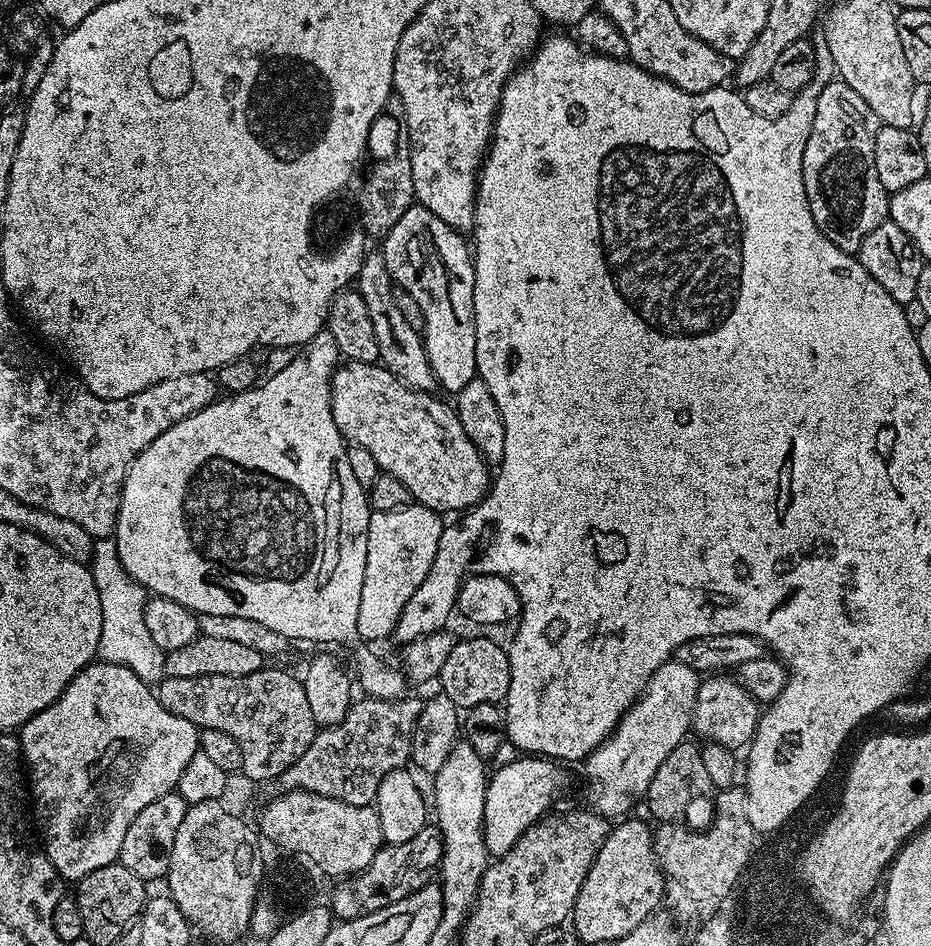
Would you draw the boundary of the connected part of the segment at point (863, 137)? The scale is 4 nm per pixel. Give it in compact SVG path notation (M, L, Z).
M834 78L818 94L818 114L814 114L814 126L808 135L806 150L802 158L802 174L806 186L806 198L810 202L810 214L814 214L814 222L818 230L834 246L843 252L859 253L862 242L870 230L889 219L888 202L890 193L884 189L882 182L878 182L878 170L874 170L874 138L882 127L880 120L862 102L862 97L845 80Z

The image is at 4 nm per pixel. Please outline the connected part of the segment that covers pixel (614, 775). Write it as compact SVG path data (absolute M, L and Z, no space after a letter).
M669 658L665 664L658 666L646 682L643 692L637 696L628 713L616 723L616 729L608 739L602 741L583 761L584 776L588 779L588 800L593 809L605 818L624 818L636 803L643 801L648 795L650 778L654 778L654 770L666 762L666 754L678 745L685 743L692 726L694 702L698 694L698 686L702 679L701 673L690 670L690 666L682 666L675 658Z

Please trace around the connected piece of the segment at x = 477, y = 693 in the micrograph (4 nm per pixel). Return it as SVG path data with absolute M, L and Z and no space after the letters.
M472 636L469 640L457 639L446 662L442 662L439 684L439 691L450 698L457 709L467 710L483 703L499 705L510 690L510 662L505 645L495 644L484 636Z

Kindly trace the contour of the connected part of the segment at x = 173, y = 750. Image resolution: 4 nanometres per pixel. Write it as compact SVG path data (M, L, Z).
M97 659L95 662L87 664L68 683L63 694L50 706L46 706L46 710L34 714L26 723L20 725L18 739L22 760L26 765L26 776L30 781L30 792L31 795L32 792L36 795L36 812L40 815L41 822L44 823L44 840L42 836L44 853L48 855L54 870L58 870L60 877L68 882L79 882L86 874L90 874L90 870L98 870L102 866L110 866L119 861L122 838L126 838L126 826L130 826L130 822L134 818L134 814L138 814L138 810L150 806L150 802L154 802L154 798L162 798L162 794L175 789L178 778L182 776L182 770L186 768L190 758L194 758L194 754L199 749L200 729L195 724L186 722L186 718L178 718L178 714L170 714L170 710L166 710L162 706L159 695L145 680L138 678L138 674L134 674L134 670L130 670L124 664Z

